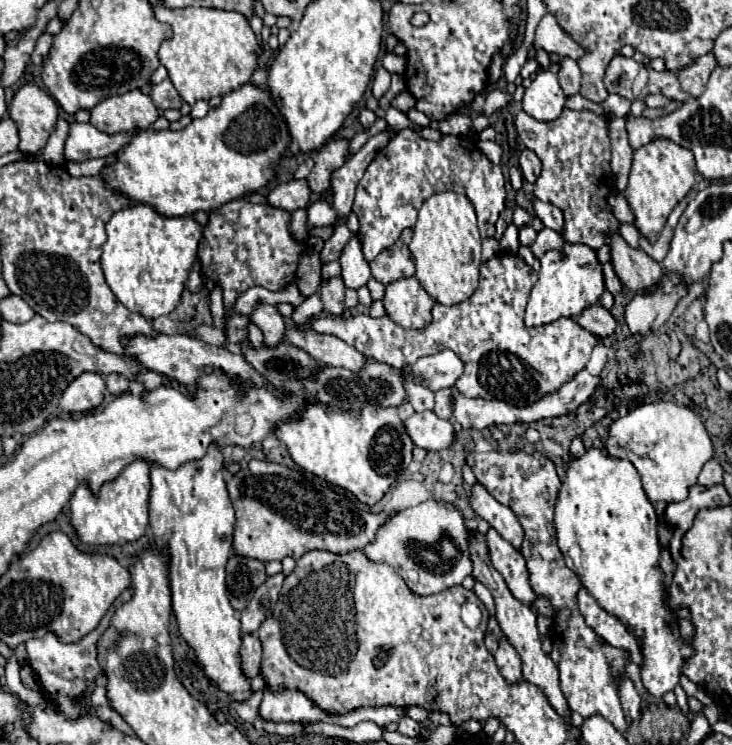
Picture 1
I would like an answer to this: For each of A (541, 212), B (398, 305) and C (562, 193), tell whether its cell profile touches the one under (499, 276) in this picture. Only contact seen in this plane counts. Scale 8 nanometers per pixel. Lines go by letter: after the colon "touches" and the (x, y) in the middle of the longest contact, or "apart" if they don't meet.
A: apart
B: touches (411, 327)
C: apart

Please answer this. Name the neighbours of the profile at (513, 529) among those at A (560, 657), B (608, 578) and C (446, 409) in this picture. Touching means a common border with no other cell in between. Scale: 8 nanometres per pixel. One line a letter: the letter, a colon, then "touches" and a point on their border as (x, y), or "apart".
A: touches (508, 507)
B: apart
C: apart

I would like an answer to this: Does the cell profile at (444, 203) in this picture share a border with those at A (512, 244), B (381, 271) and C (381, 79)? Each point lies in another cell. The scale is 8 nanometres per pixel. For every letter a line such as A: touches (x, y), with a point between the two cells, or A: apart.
A: apart
B: touches (410, 252)
C: apart

